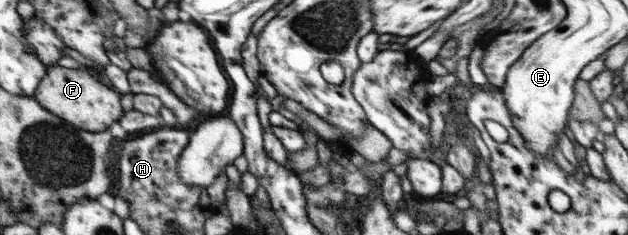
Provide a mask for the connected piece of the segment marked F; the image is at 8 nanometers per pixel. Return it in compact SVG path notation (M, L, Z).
M51 67L47 77L41 81L35 99L43 103L51 113L75 123L77 127L87 127L87 131L107 131L113 123L117 123L125 109L121 105L121 93L97 81L83 69L67 69L67 67Z

